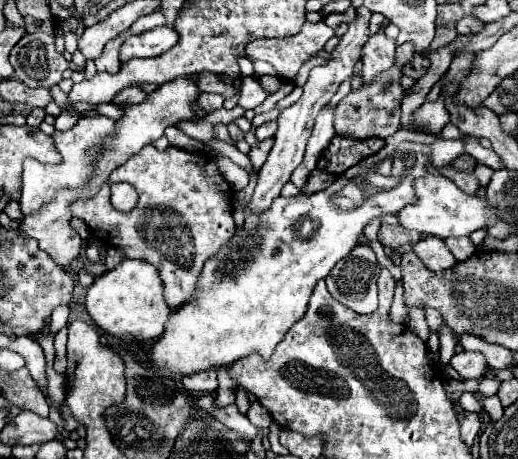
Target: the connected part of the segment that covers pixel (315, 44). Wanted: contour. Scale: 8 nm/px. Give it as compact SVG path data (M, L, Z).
M305 22L301 32L289 38L257 38L247 46L247 56L269 62L285 80L293 80L301 62L323 52L325 42L335 36L325 22Z

